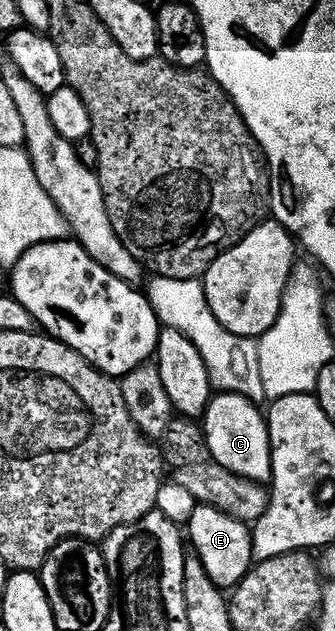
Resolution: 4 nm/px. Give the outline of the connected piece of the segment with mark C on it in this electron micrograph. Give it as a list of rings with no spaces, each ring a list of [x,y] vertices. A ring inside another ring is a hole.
[[[213,393],[202,415],[202,425],[211,461],[253,484],[264,484],[272,477],[272,457],[268,424],[261,407],[246,396]]]

